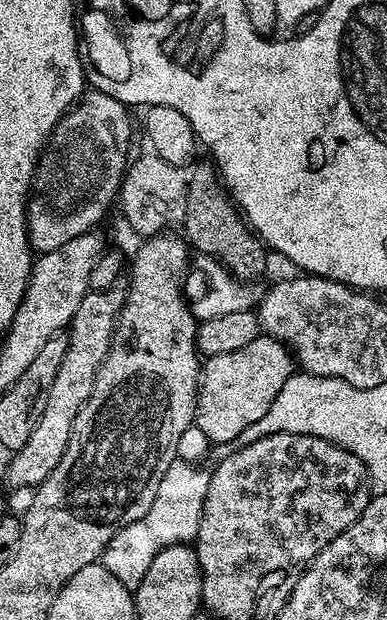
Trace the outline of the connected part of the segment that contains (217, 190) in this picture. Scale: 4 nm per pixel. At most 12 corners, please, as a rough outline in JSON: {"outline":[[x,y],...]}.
{"outline":[[196,160],[181,224],[197,253],[258,280],[268,248],[212,160]]}

